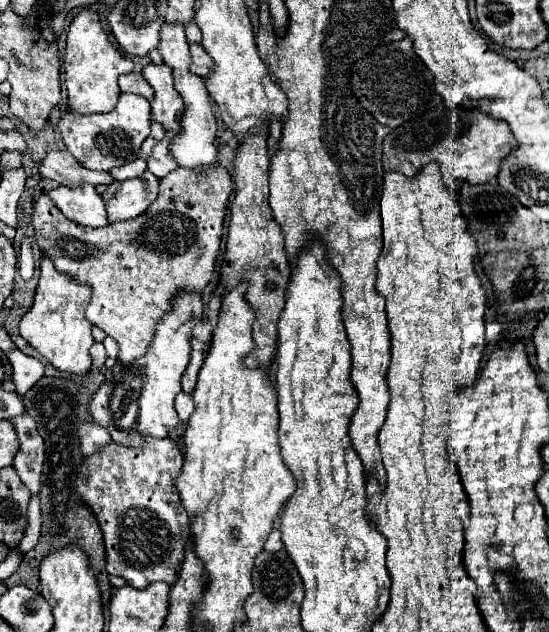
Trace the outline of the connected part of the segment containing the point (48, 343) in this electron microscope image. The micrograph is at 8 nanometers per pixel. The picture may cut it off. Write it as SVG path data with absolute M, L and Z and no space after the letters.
M43 255L41 277L35 293L33 307L21 319L19 331L23 339L33 345L53 367L59 371L69 371L83 375L91 369L89 349L95 343L91 329L93 323L85 319L85 309L91 303L91 287L75 281L75 277L55 269L51 257Z

